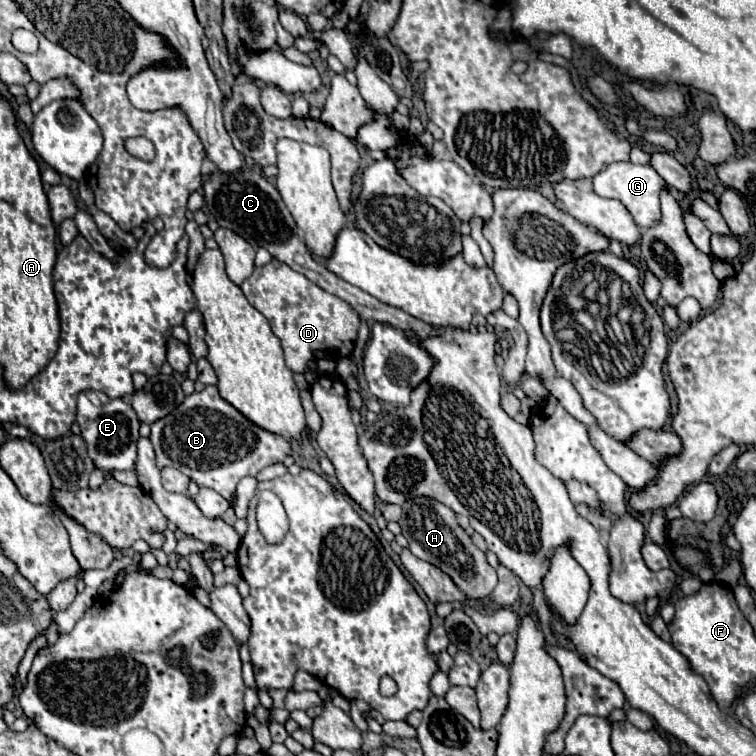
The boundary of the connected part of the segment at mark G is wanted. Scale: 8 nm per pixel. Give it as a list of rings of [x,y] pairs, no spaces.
[[[613,162],[603,172],[599,172],[593,178],[595,192],[603,198],[615,198],[625,204],[625,208],[631,212],[635,222],[641,228],[657,226],[661,220],[661,208],[659,208],[659,194],[661,190],[671,190],[669,184],[651,168],[651,166],[639,166],[633,162]]]

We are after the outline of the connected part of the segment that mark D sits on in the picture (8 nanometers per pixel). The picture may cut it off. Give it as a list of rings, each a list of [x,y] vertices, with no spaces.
[[[271,260],[269,264],[255,270],[241,284],[241,290],[247,296],[249,304],[269,320],[273,334],[281,340],[285,364],[293,374],[305,372],[309,360],[341,360],[353,352],[357,328],[361,322],[355,308],[339,296],[325,292],[303,274],[291,270],[287,264]]]

